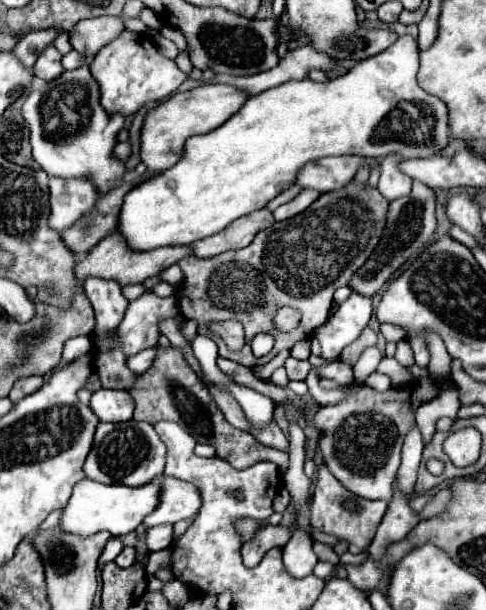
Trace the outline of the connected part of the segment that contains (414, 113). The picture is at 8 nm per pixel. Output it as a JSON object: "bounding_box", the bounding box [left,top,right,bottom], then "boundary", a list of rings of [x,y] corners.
{"bounding_box":[119,35,449,251],"boundary":[[[405,35],[387,51],[359,61],[349,73],[329,79],[327,83],[315,83],[311,79],[287,81],[247,99],[221,127],[189,137],[181,159],[171,169],[145,179],[125,195],[119,213],[119,233],[127,247],[131,251],[151,251],[157,247],[189,245],[211,237],[235,219],[263,209],[273,197],[289,189],[297,171],[313,159],[329,155],[359,155],[373,159],[389,153],[401,153],[405,159],[413,159],[439,153],[449,137],[447,107],[441,99],[425,93],[417,85],[417,67],[417,41]]]}

